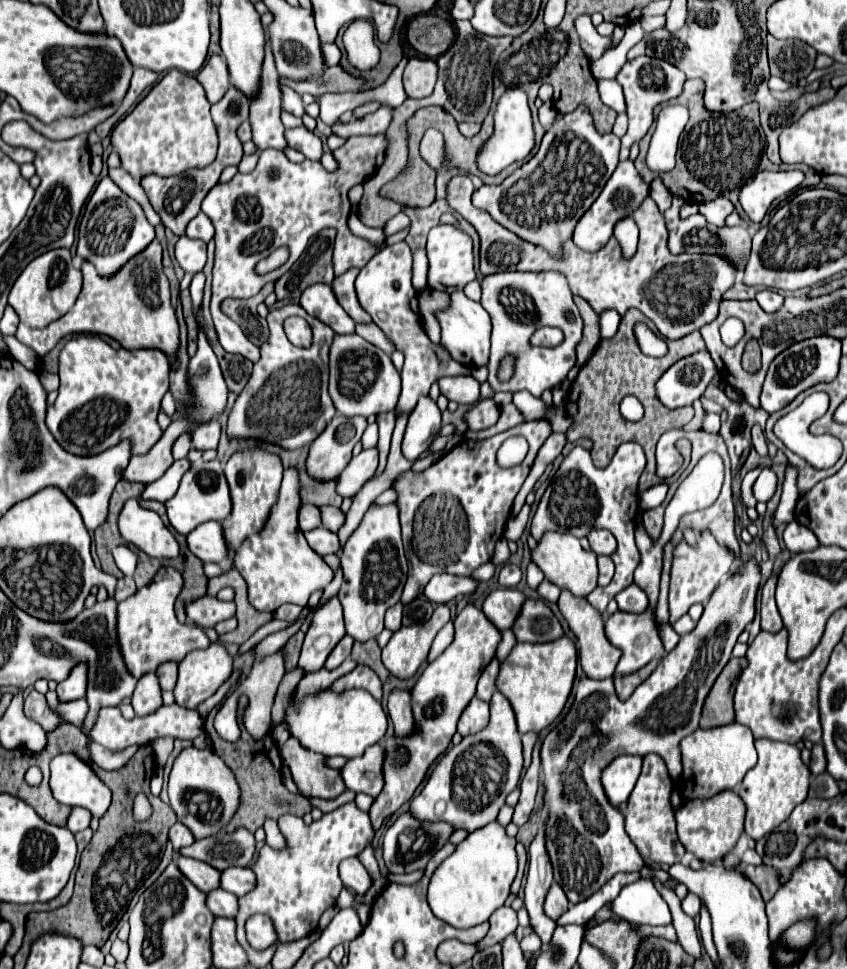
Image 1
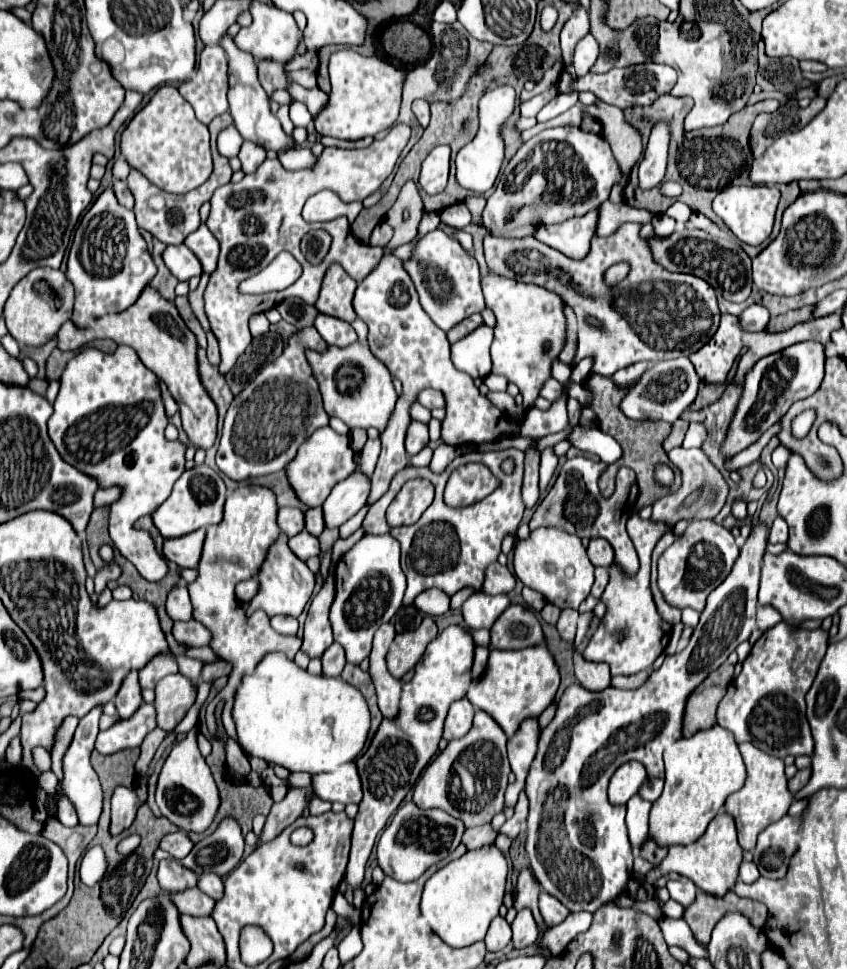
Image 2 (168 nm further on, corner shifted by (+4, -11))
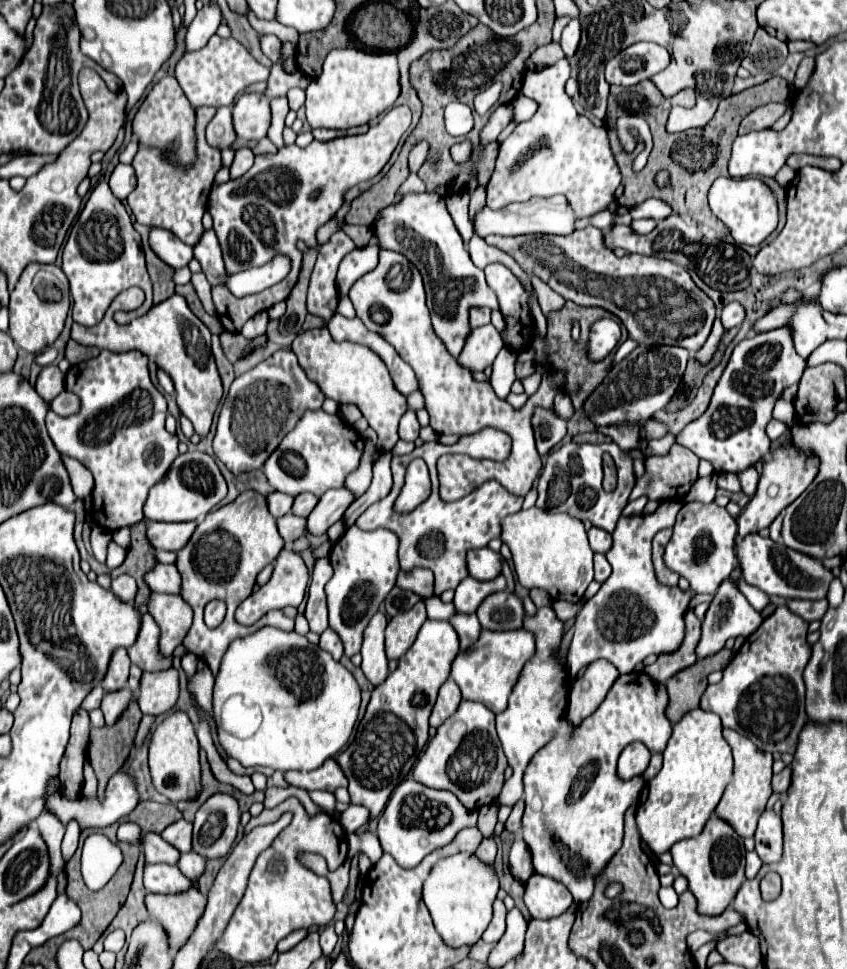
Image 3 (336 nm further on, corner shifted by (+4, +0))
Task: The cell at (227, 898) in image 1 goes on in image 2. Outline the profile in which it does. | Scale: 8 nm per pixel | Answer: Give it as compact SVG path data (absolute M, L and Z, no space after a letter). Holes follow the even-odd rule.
M197 887L169 893L169 899L175 903L175 907L179 907L181 913L187 913L193 917L211 915L211 911L215 907L215 901L209 895L203 895L203 891L199 891Z

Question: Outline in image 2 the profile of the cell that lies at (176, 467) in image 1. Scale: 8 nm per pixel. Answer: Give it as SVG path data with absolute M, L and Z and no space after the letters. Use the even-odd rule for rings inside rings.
M85 347L77 357L73 357L67 365L67 369L61 375L61 389L53 403L55 413L49 419L49 437L55 443L59 455L69 463L75 465L79 471L93 477L101 489L107 487L119 487L121 497L111 503L109 507L109 535L117 547L117 551L127 557L137 571L147 581L159 581L167 575L167 563L157 553L153 539L147 531L133 529L133 523L143 517L151 515L169 495L175 485L175 481L185 471L185 451L187 445L177 441L167 441L163 431L169 423L165 415L165 407L161 401L159 381L155 373L151 373L147 367L143 367L139 355L131 347L117 347L113 355L105 355L97 349Z

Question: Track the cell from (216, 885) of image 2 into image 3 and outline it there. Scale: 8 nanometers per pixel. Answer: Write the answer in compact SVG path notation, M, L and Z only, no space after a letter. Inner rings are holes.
M187 852L187 854L181 854L179 858L179 870L191 878L191 880L197 880L205 874L205 868L207 868L207 860L195 852Z

